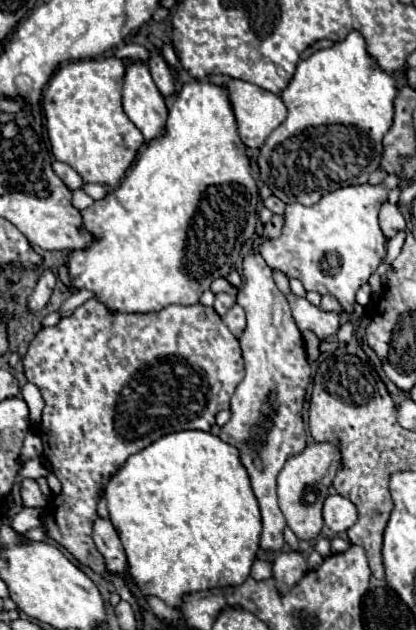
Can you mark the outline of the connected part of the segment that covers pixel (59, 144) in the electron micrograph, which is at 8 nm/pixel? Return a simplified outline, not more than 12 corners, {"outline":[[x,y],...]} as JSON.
{"outline":[[126,64],[60,66],[42,104],[52,154],[116,186],[144,144],[122,118]]}

